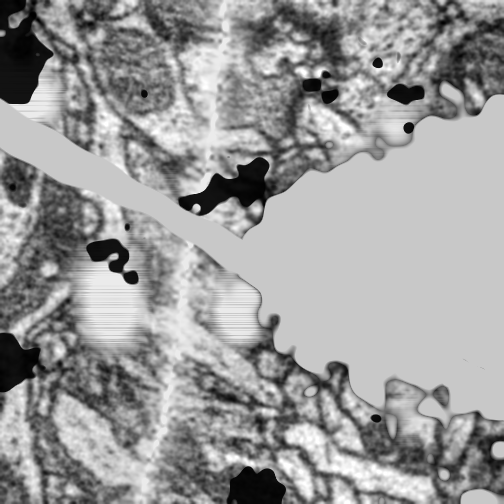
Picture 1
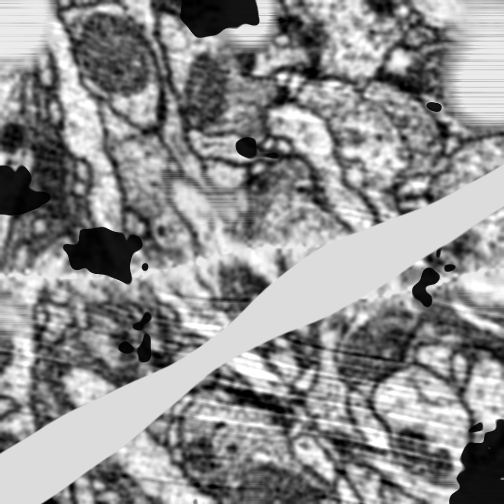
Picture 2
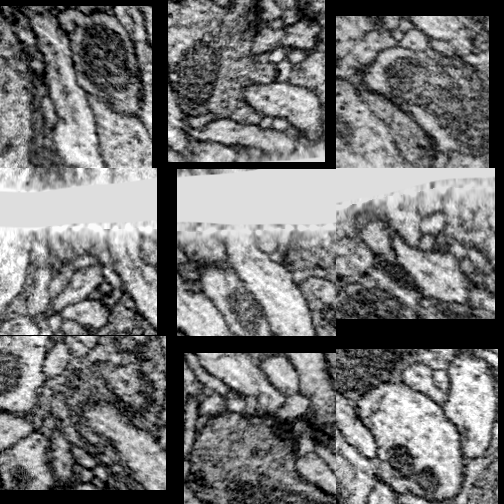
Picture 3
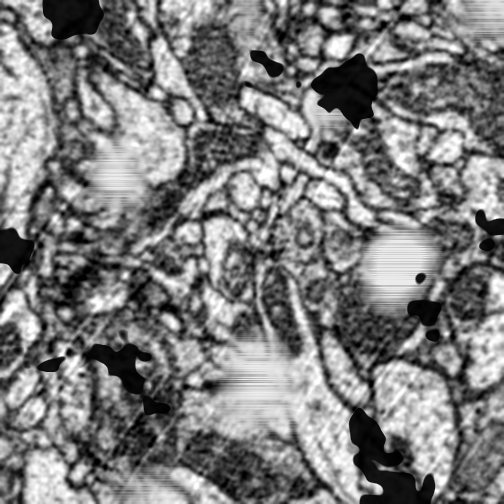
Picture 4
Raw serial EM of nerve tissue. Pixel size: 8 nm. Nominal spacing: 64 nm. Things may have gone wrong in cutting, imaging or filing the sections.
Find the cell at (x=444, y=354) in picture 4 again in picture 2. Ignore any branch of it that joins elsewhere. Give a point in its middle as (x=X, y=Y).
(x=437, y=357)

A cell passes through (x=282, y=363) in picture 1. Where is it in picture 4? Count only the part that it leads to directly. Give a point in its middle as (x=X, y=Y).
(x=238, y=324)

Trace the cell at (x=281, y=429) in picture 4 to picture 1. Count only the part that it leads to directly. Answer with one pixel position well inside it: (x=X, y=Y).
(x=291, y=464)

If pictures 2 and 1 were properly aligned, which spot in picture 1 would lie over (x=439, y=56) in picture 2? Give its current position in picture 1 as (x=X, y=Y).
(x=477, y=41)

